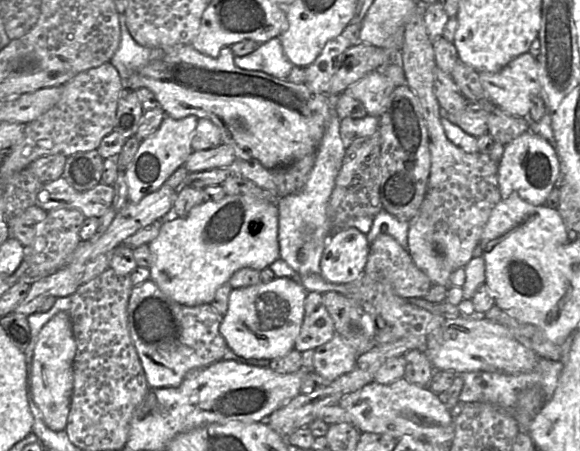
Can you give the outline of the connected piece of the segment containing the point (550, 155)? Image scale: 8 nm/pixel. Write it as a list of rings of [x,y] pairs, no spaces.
[[[527,131],[504,145],[504,152],[498,163],[498,187],[501,199],[516,192],[521,199],[532,205],[544,205],[553,187],[561,178],[560,162],[554,146],[539,135]]]

